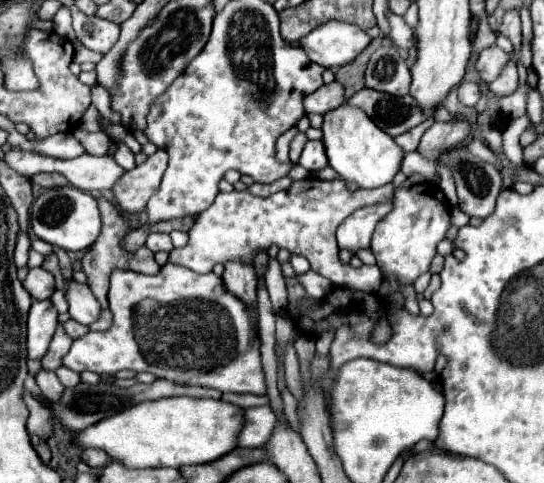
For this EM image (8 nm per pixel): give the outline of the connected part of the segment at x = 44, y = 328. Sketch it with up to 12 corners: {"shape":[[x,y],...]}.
{"shape":[[51,300],[33,302],[27,320],[29,358],[47,352],[57,324]]}

